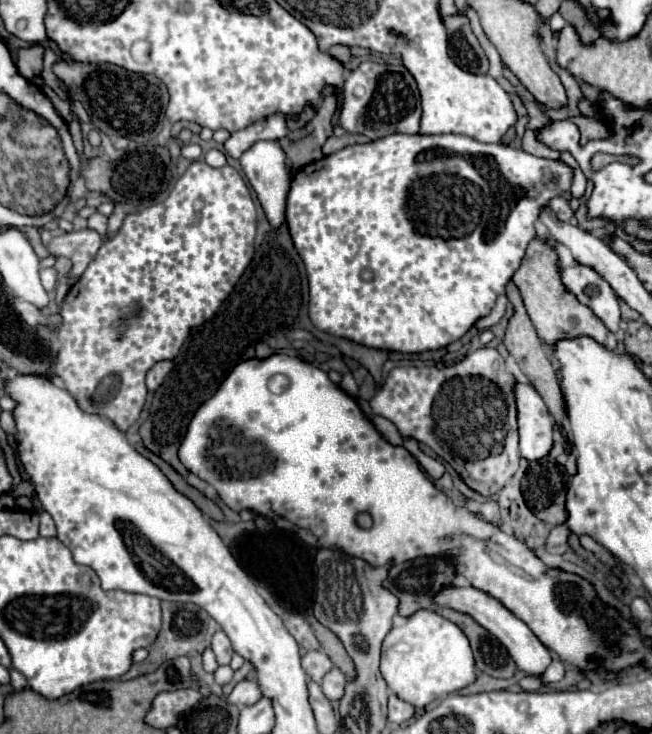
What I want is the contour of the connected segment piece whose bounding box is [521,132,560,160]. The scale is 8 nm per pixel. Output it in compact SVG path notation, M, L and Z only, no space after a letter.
M524 133L522 137L521 147L526 152L537 157L552 160L560 159L560 153L558 151L551 151L551 149L547 149L547 147L543 147L543 143L537 141L533 133Z

